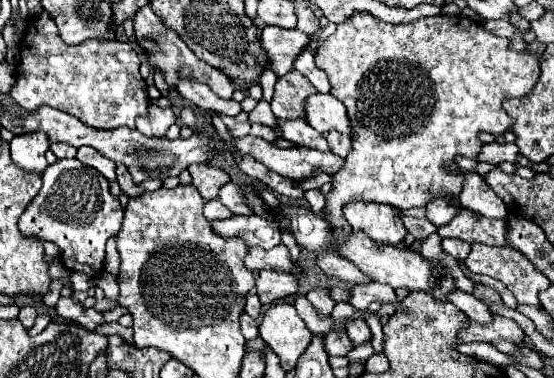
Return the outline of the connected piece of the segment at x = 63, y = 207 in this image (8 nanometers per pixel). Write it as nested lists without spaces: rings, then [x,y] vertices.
[[[57,159],[43,171],[43,187],[25,213],[19,219],[19,229],[23,235],[39,235],[43,241],[51,241],[59,247],[61,261],[69,271],[81,271],[89,277],[97,277],[103,269],[105,243],[111,235],[117,235],[123,223],[123,209],[119,199],[111,197],[109,181],[95,169],[87,169],[79,159]]]

